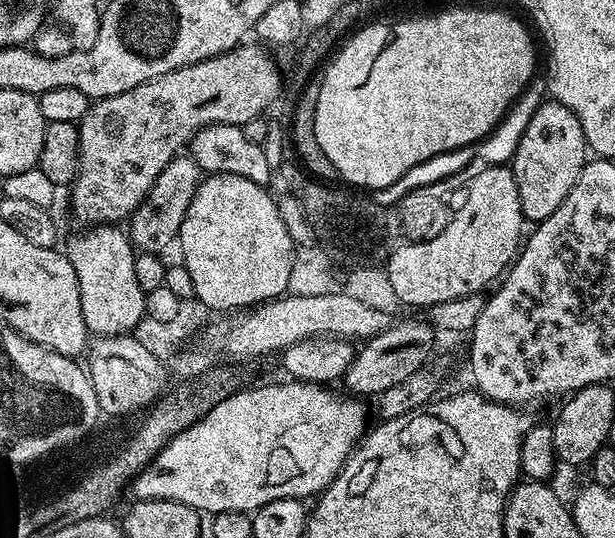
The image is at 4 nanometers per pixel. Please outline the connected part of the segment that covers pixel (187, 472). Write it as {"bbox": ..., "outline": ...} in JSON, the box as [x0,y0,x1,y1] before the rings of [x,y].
{"bbox":[130,381,370,515],"outline":[[[283,381],[284,383],[268,383],[265,387],[248,387],[245,386],[243,389],[239,389],[233,392],[232,395],[226,396],[226,398],[218,401],[216,405],[214,405],[203,417],[197,420],[196,423],[190,425],[186,430],[178,433],[173,439],[169,440],[169,442],[165,445],[161,451],[153,457],[153,459],[145,465],[140,473],[136,475],[136,478],[130,484],[130,491],[136,494],[135,498],[137,500],[142,499],[169,499],[170,501],[178,501],[182,505],[190,505],[196,511],[201,513],[211,513],[212,515],[217,515],[218,513],[222,513],[223,511],[246,511],[246,512],[254,512],[258,510],[262,505],[266,505],[270,501],[278,501],[279,499],[299,499],[301,501],[307,500],[307,495],[312,495],[311,497],[319,496],[321,493],[325,491],[326,488],[330,486],[330,484],[336,480],[336,475],[343,469],[344,462],[347,461],[348,456],[352,454],[353,451],[356,450],[357,443],[360,442],[361,439],[364,438],[366,432],[369,430],[370,422],[368,423],[368,413],[370,417],[370,411],[364,408],[365,400],[363,398],[357,397],[351,393],[345,393],[343,390],[340,391],[332,391],[331,386],[321,385],[318,383],[298,383],[295,381]]]}

